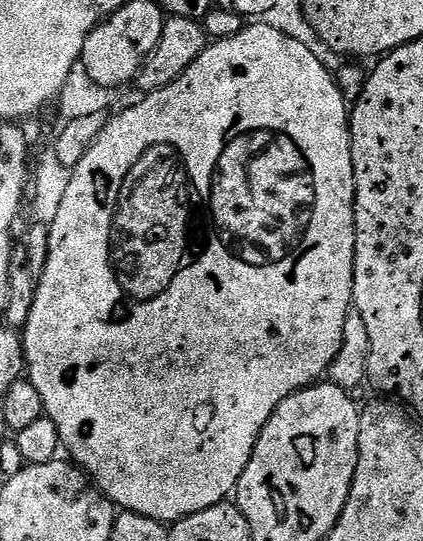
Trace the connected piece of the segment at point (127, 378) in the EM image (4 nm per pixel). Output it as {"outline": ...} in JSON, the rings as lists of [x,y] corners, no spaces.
{"outline":[[[251,23],[229,39],[211,41],[186,70],[180,72],[161,91],[153,91],[139,99],[135,106],[129,107],[123,114],[111,117],[107,126],[84,158],[72,168],[72,179],[66,188],[65,197],[58,208],[57,219],[49,226],[49,255],[45,267],[41,270],[35,287],[35,302],[29,311],[29,319],[22,330],[23,349],[26,353],[26,376],[37,387],[43,400],[43,412],[53,423],[57,423],[59,439],[64,450],[67,449],[70,460],[78,465],[91,478],[96,489],[111,500],[111,504],[120,510],[145,515],[164,523],[174,523],[197,511],[205,511],[214,505],[222,505],[234,494],[239,486],[241,475],[253,455],[253,447],[277,407],[289,395],[316,384],[326,374],[342,349],[346,321],[352,316],[353,287],[355,286],[355,172],[353,171],[353,151],[351,150],[351,122],[349,120],[349,101],[344,97],[336,74],[327,70],[327,65],[306,45],[287,33],[282,33],[275,25]]]}

